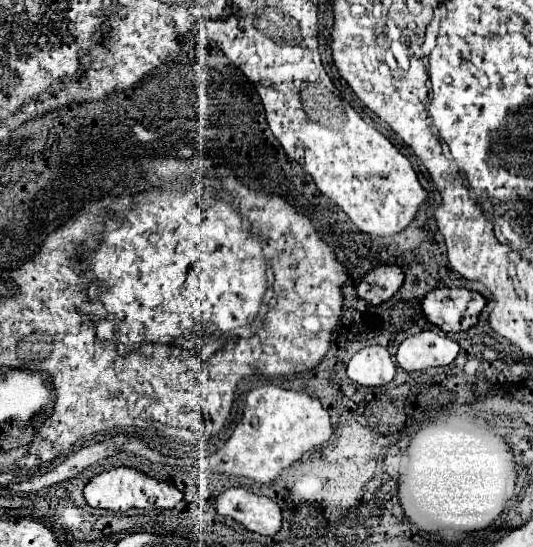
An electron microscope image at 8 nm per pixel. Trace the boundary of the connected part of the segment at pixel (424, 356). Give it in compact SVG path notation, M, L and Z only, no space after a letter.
M426 330L406 338L398 348L396 360L406 372L414 372L430 366L446 366L458 356L458 350L460 346L452 338Z

